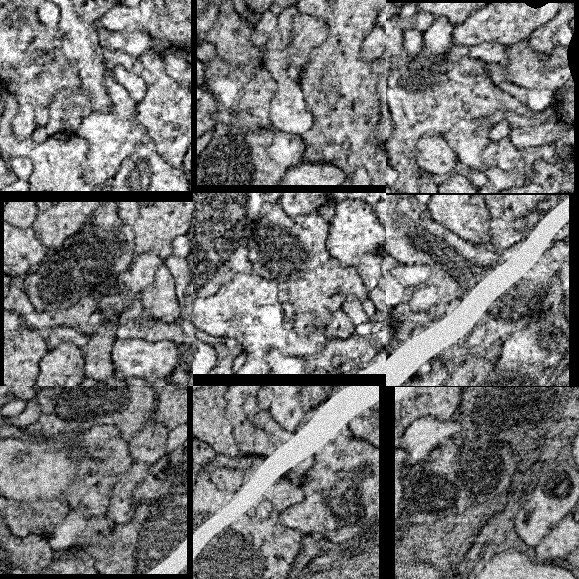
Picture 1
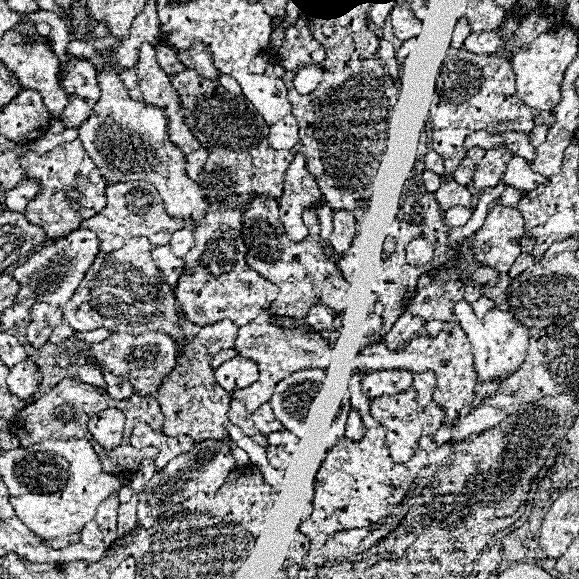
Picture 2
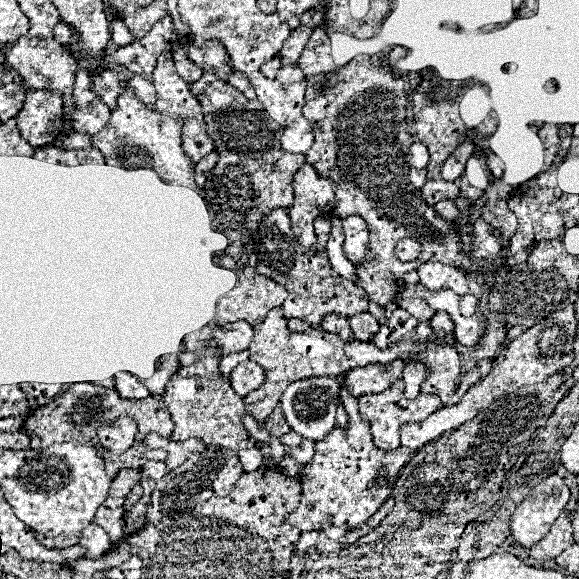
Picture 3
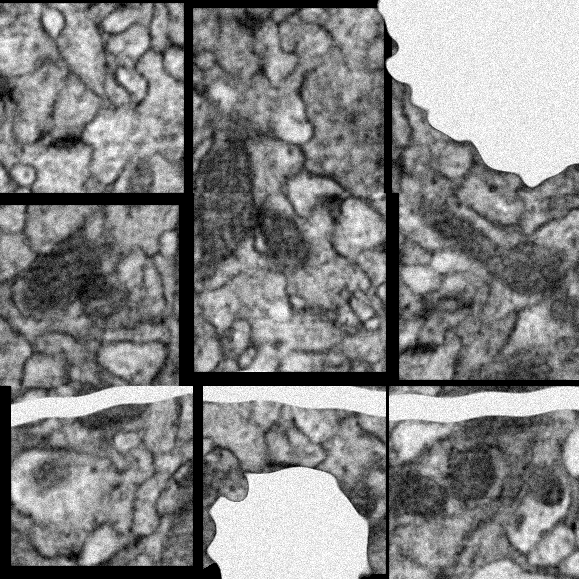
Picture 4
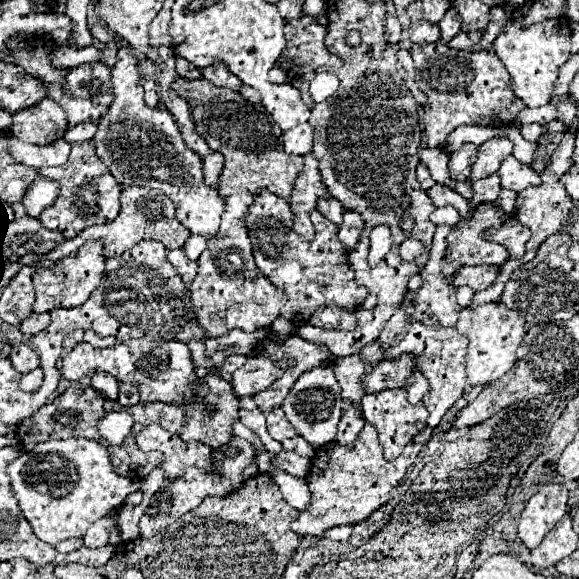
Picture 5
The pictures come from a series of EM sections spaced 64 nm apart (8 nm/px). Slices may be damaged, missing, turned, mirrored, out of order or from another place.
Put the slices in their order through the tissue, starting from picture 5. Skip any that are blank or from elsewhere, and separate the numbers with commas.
5, 2, 3, 4, 1

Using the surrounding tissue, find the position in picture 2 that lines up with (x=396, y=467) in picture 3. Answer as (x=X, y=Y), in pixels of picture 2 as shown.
(x=409, y=472)

